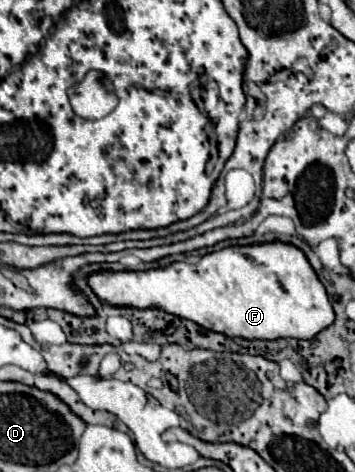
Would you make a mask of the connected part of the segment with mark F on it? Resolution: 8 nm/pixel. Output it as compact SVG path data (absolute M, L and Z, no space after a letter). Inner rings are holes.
M282 241L224 247L206 253L198 263L176 261L148 271L98 271L88 275L88 285L104 305L160 309L228 337L312 339L334 323L334 309L310 261L298 247Z

